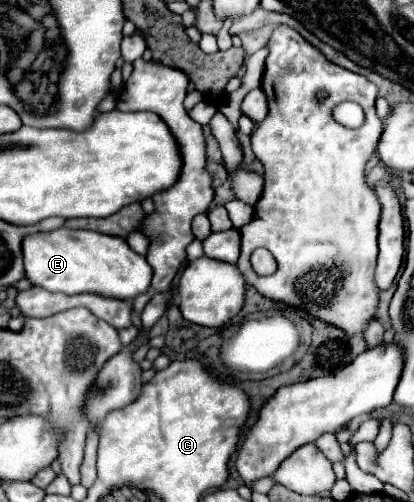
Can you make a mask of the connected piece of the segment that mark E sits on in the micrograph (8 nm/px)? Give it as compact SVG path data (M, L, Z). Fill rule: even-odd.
M60 227L50 233L34 233L24 237L24 269L32 285L52 293L96 293L102 297L130 301L150 289L152 267L142 255L132 251L122 237L112 237L88 229Z

